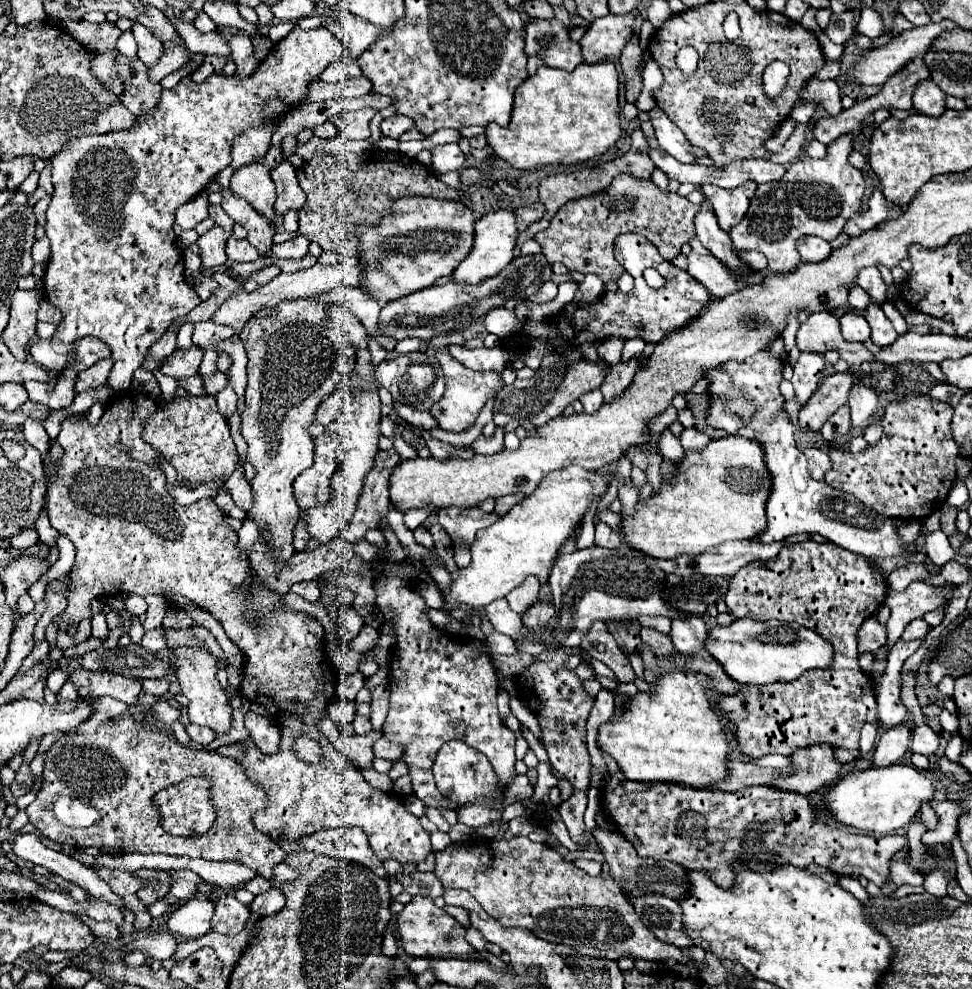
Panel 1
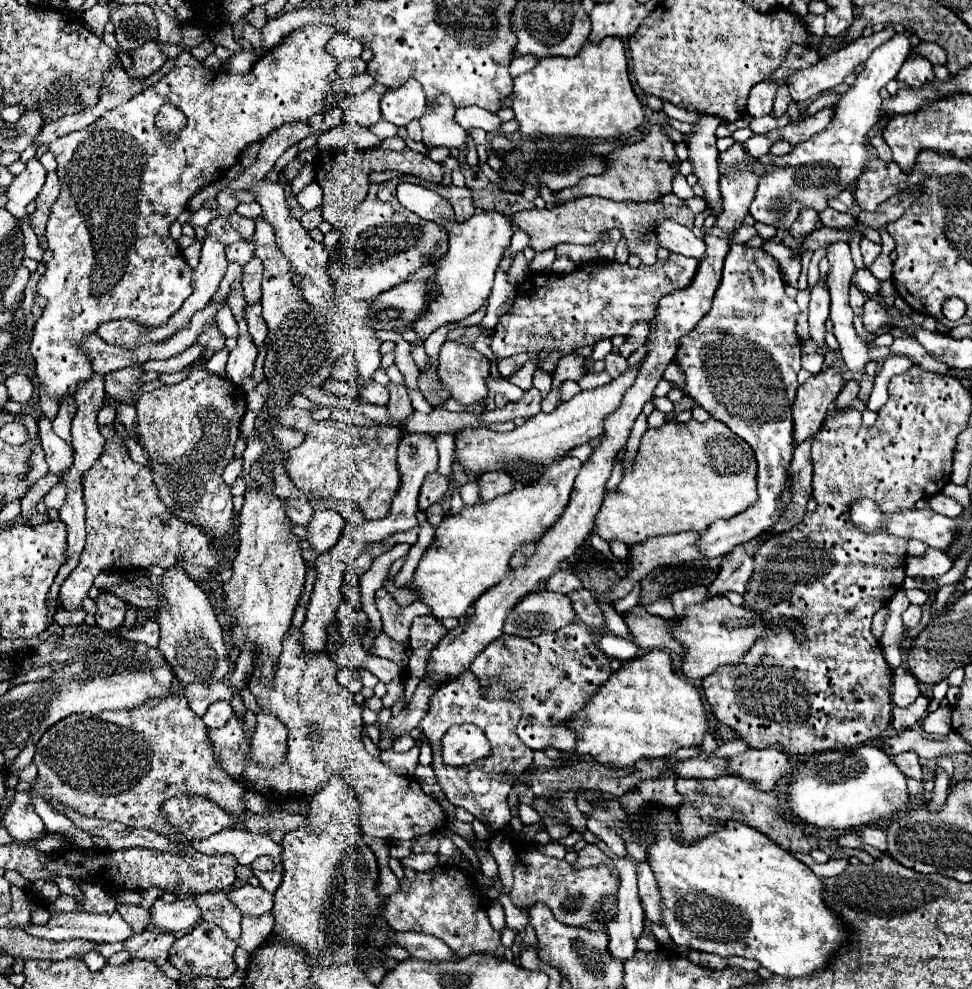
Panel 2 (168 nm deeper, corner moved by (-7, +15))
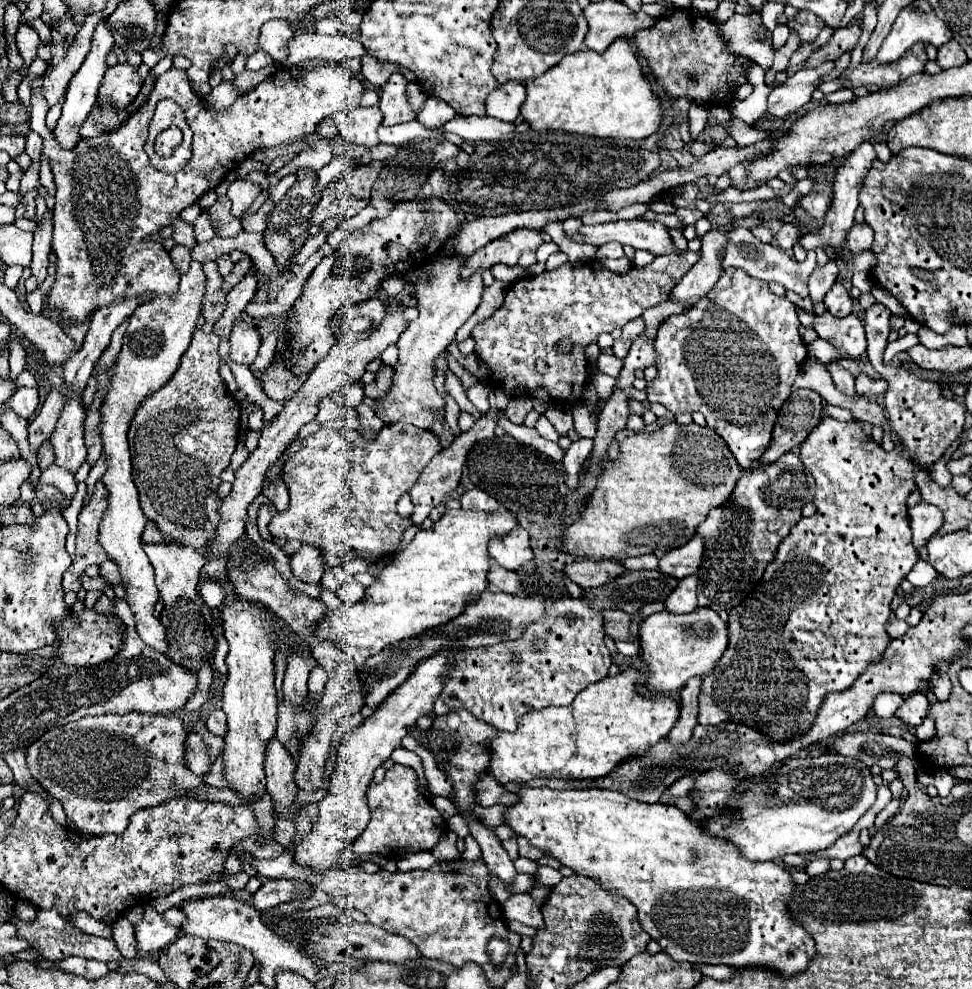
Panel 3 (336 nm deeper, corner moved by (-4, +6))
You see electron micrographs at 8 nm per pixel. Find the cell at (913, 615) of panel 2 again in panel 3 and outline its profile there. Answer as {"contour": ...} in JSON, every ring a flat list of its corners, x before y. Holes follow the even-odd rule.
{"contour":[[893,619,893,621,887,625,887,635,889,635,891,639,897,639,897,637,901,637,907,629,909,629,909,625,907,625,905,621,901,621,901,619]]}

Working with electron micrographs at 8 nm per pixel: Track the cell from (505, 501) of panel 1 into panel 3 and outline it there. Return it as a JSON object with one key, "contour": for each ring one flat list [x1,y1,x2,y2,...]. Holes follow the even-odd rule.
{"contour":[[471,489,463,495,463,505,465,511,485,511,485,513,495,513,499,509,499,503,487,495,481,489]]}

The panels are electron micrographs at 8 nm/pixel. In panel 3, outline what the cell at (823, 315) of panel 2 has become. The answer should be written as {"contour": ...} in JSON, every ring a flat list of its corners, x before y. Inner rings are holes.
{"contour":[[829,261,823,267,817,267,811,277,809,277,809,291,811,291,811,301,823,301,825,293,831,289,831,285,837,281,839,275,839,265,837,261]]}

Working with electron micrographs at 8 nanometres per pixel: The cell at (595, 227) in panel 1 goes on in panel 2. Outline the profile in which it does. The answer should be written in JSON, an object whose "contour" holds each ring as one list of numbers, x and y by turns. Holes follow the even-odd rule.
{"contour":[[674,194,670,196,662,196,662,200,656,202,614,202,614,200,606,200,606,198,596,198,596,196,582,196,570,202,562,202,560,206,554,206,552,210,522,210,518,214,512,216,514,226,518,226,520,230,524,230,526,234,530,234,530,246,536,252,544,252,554,248,556,244,562,242,572,242,572,244,596,244,602,240,602,236,610,230,610,228,618,228,626,240,628,246,628,254,635,255,641,259,645,265,654,265,658,260,657,250,660,244,654,232,649,232,656,228,662,220,674,220,686,228,694,228,694,216,706,210,706,202,700,196,690,198,690,202,684,202,680,198,676,198],[644,233,650,233,644,235],[645,237,647,240,641,242]]}

